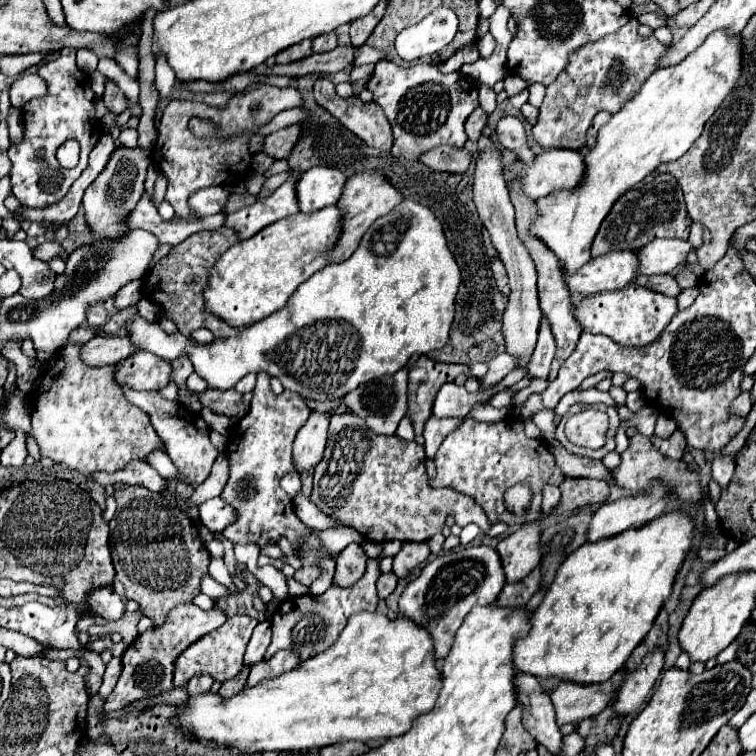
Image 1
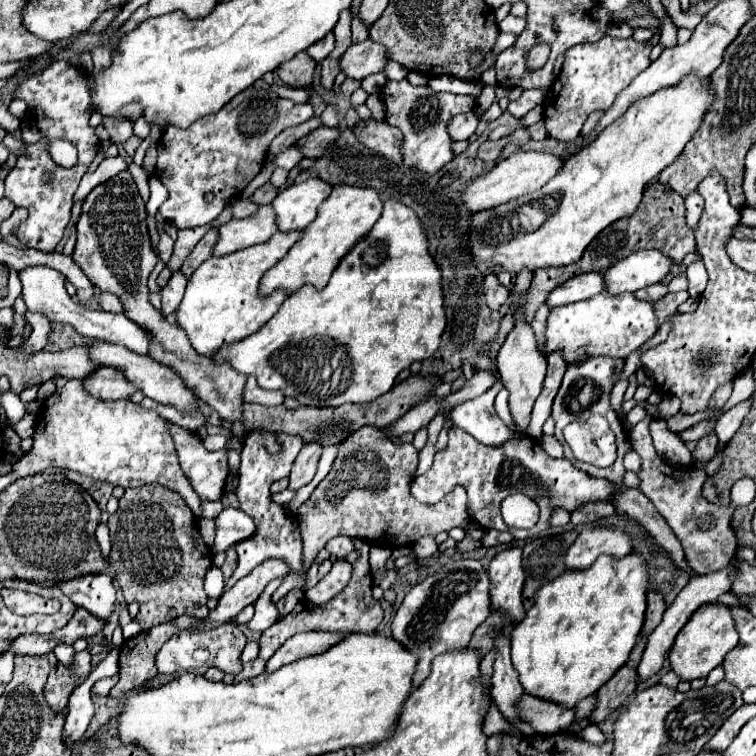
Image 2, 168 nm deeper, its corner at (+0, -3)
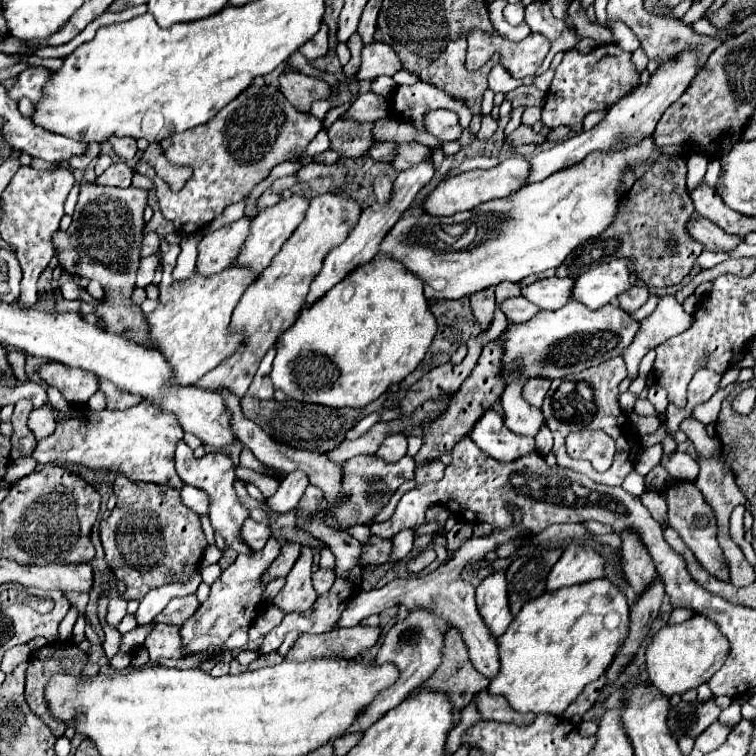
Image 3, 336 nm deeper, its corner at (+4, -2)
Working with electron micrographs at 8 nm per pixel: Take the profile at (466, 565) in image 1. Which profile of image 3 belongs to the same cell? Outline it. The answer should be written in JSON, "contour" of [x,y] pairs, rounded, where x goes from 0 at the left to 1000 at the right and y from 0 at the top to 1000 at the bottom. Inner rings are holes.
{"contour":[[[552,806],[552,808],[544,808],[538,819],[522,824],[499,869],[496,869],[496,877],[504,880],[504,877],[520,877],[525,885],[528,885],[528,898],[520,903],[520,909],[499,917],[499,922],[472,946],[470,956],[462,962],[459,970],[480,970],[483,964],[488,964],[501,948],[507,948],[512,940],[517,940],[520,935],[525,935],[541,914],[546,914],[549,909],[554,909],[562,898],[567,898],[567,893],[575,888],[575,882],[583,877],[583,856],[586,856],[586,837],[594,832],[594,827],[589,827],[589,821],[578,819],[575,813],[570,813],[567,808],[562,806]]]}

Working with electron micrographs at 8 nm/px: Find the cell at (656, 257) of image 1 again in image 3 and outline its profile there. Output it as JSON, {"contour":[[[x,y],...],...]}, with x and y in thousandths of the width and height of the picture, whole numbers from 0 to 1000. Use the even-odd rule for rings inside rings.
{"contour":[[[811,343],[769,361],[758,374],[755,396],[776,403],[779,409],[792,409],[811,401],[813,393],[837,380],[840,372],[832,343]]]}

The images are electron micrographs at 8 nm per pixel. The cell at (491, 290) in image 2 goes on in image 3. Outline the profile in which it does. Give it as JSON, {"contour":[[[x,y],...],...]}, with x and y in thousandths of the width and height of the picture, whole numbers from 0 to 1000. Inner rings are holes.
{"contour":[[[647,382],[647,385],[634,385],[631,390],[623,390],[623,409],[626,409],[626,417],[628,422],[634,425],[636,435],[644,435],[652,425],[652,411],[655,411],[655,385]]]}

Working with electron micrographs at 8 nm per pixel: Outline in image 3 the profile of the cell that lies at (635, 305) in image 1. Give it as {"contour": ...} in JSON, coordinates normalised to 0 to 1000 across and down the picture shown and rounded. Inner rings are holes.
{"contour":[[[753,398],[747,406],[737,411],[713,411],[697,427],[687,430],[679,427],[660,443],[665,459],[665,475],[663,475],[665,507],[676,493],[687,493],[692,501],[702,499],[718,499],[726,504],[747,501],[750,496],[766,493],[776,485],[819,472],[837,451],[843,433],[845,427],[837,425],[813,401],[803,401],[800,406],[782,411],[779,406],[763,398]],[[684,480],[687,485],[676,488],[676,483]]]}

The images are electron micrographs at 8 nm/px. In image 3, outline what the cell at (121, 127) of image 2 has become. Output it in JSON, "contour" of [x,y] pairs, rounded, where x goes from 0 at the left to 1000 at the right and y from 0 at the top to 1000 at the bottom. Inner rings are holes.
{"contour":[[[147,184],[147,192],[149,192],[149,200],[165,213],[181,205],[181,189],[176,184]]]}

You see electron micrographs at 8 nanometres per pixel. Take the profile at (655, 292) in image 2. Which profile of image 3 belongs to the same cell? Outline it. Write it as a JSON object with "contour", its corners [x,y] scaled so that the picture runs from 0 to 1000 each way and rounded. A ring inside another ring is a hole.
{"contour":[[[837,377],[835,382],[829,382],[827,388],[821,388],[816,393],[816,401],[819,401],[819,406],[824,411],[837,414],[837,411],[843,411],[856,398],[856,393],[858,393],[858,385],[856,385],[853,377]]]}

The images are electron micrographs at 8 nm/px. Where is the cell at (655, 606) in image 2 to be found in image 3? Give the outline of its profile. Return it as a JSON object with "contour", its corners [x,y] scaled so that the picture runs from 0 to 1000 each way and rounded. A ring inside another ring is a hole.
{"contour":[[[827,702],[821,708],[824,721],[821,721],[821,753],[837,776],[843,787],[858,776],[861,766],[866,763],[866,745],[856,729],[856,724],[848,718],[848,710],[840,702]]]}

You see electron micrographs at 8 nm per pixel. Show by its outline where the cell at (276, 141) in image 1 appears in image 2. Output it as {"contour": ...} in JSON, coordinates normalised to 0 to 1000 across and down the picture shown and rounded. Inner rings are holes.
{"contour":[[[422,167],[419,172],[414,172],[411,177],[401,180],[398,185],[393,185],[393,196],[403,209],[419,209],[425,206],[425,201],[440,188],[446,185],[446,169],[433,169],[433,167]]]}

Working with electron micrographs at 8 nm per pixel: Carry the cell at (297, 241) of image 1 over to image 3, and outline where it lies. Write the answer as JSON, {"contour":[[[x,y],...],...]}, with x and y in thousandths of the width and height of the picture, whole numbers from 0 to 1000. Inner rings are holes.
{"contour":[[[303,353],[287,364],[269,366],[261,358],[245,374],[229,374],[213,382],[210,403],[194,417],[197,462],[213,464],[226,483],[226,504],[237,509],[255,509],[276,488],[300,475],[319,454],[319,443],[303,440],[306,414],[332,377],[337,364],[324,353]]]}

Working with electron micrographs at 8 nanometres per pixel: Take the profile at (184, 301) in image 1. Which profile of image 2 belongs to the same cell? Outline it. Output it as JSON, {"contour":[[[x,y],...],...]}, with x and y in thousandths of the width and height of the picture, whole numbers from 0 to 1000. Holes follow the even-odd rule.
{"contour":[[[279,302],[279,304],[266,315],[266,320],[255,328],[255,333],[242,344],[239,360],[242,360],[247,368],[250,368],[274,341],[282,339],[282,328],[284,328],[287,317],[290,317],[290,304],[287,304],[287,302]]]}

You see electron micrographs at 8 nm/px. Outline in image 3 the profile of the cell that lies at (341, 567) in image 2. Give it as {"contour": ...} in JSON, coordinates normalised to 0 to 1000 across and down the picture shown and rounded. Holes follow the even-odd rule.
{"contour":[[[419,753],[414,758],[414,776],[419,782],[419,787],[427,787],[430,782],[435,782],[443,771],[443,755],[435,755],[435,753]]]}

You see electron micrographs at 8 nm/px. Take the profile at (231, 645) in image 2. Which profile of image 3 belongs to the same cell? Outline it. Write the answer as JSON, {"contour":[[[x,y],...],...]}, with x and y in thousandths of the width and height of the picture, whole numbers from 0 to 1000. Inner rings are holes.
{"contour":[[[205,827],[197,843],[192,845],[192,856],[200,874],[213,869],[237,872],[239,869],[239,840],[234,827]]]}

